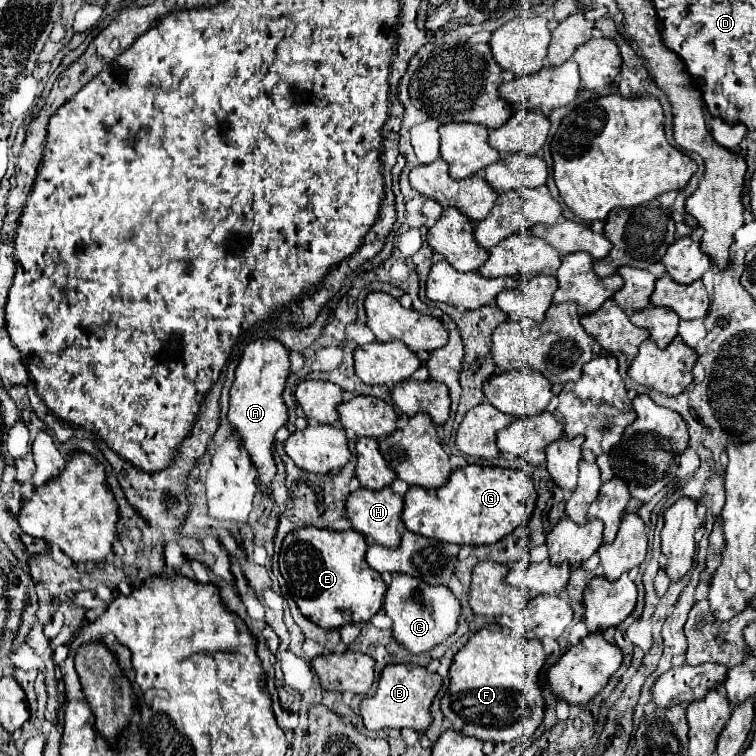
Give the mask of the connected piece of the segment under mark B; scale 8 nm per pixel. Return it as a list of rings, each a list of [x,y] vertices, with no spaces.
[[[387,665],[381,673],[377,693],[373,697],[365,697],[361,701],[361,717],[369,731],[381,731],[387,727],[395,729],[415,729],[417,733],[423,733],[433,717],[431,717],[431,701],[439,693],[443,685],[443,679],[437,673],[429,673],[425,667],[419,665]]]

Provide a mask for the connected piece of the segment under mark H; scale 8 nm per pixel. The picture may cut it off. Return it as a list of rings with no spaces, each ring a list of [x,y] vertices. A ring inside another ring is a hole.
[[[359,487],[355,493],[349,493],[345,507],[355,531],[383,547],[399,547],[403,497],[395,495],[391,487],[381,491]]]

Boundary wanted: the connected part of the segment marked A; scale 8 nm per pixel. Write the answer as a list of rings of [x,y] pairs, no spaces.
[[[263,337],[251,341],[245,347],[231,387],[229,423],[235,431],[239,431],[243,445],[247,447],[253,465],[257,467],[257,479],[261,489],[267,489],[267,485],[275,477],[275,461],[271,449],[277,429],[281,429],[287,423],[287,405],[283,403],[281,393],[285,389],[285,379],[289,377],[289,373],[291,363],[287,347],[273,337]]]

